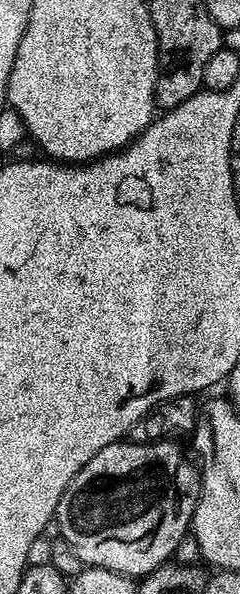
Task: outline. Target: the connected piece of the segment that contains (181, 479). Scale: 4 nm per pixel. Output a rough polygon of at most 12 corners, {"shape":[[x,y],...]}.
{"shape":[[173,440],[103,446],[59,498],[82,565],[142,578],[190,531]]}

